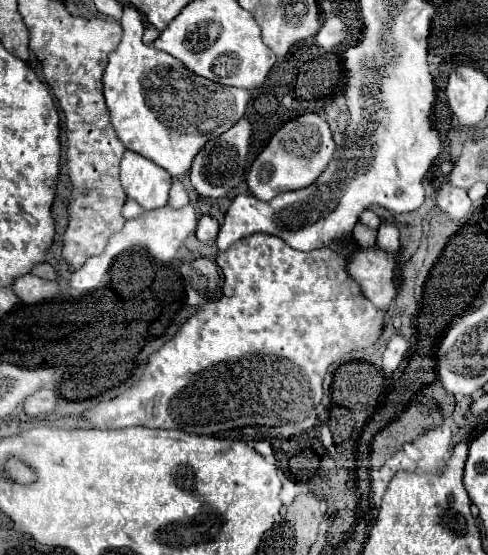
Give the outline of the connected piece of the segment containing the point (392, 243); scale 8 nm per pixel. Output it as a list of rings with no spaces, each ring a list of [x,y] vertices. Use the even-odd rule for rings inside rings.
[[[381,222],[379,230],[377,230],[377,242],[379,248],[385,252],[397,252],[399,250],[399,230],[391,224]]]

